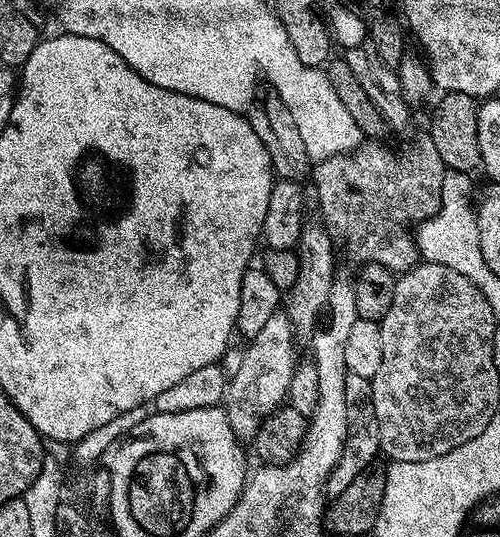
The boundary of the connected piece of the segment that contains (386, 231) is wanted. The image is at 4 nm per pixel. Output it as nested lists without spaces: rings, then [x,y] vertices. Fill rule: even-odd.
[[[427,135],[422,136],[417,149],[401,149],[398,153],[381,144],[385,143],[362,143],[348,155],[316,162],[311,182],[321,208],[320,220],[339,241],[341,236],[346,251],[357,263],[379,263],[400,275],[419,261],[419,246],[405,221],[420,223],[438,216],[447,170]]]

